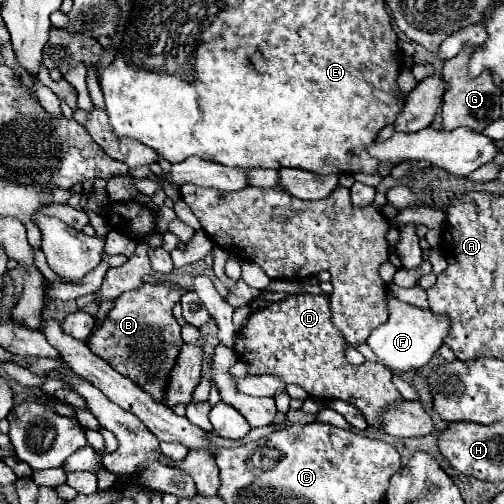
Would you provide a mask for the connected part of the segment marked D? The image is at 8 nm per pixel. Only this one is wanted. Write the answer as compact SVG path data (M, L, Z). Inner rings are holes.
M298 294L282 302L268 304L250 314L244 328L236 334L234 352L248 364L248 374L272 374L284 384L296 384L306 390L310 398L344 400L356 406L370 426L380 428L378 416L382 410L400 400L400 392L392 384L392 372L378 366L352 366L344 356L344 338L332 328L330 304L324 294Z

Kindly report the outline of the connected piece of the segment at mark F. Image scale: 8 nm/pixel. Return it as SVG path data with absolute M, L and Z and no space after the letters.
M392 292L386 296L388 306L388 320L378 326L368 338L368 346L374 350L374 354L392 370L392 372L410 372L426 366L434 352L442 346L444 338L448 336L450 318L446 314L432 314L432 310L422 310L410 304L404 304L394 298Z

